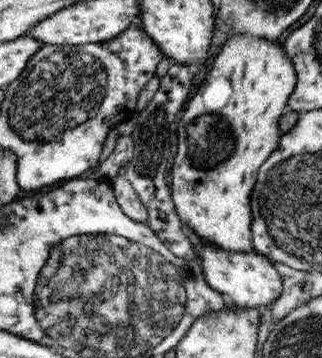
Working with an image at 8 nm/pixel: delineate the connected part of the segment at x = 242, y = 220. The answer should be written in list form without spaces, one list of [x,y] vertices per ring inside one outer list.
[[[236,35],[213,57],[208,77],[189,99],[180,122],[177,122],[178,149],[169,175],[172,177],[170,189],[176,213],[202,241],[225,250],[254,250],[250,193],[254,189],[260,165],[272,155],[272,151],[276,151],[281,141],[280,113],[286,107],[288,95],[295,92],[295,87],[296,70],[282,42]]]

